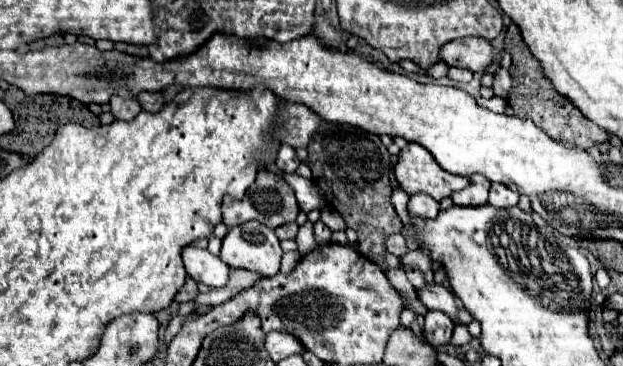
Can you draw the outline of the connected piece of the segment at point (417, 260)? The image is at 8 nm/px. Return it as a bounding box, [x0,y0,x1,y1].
[401,249,434,284]

